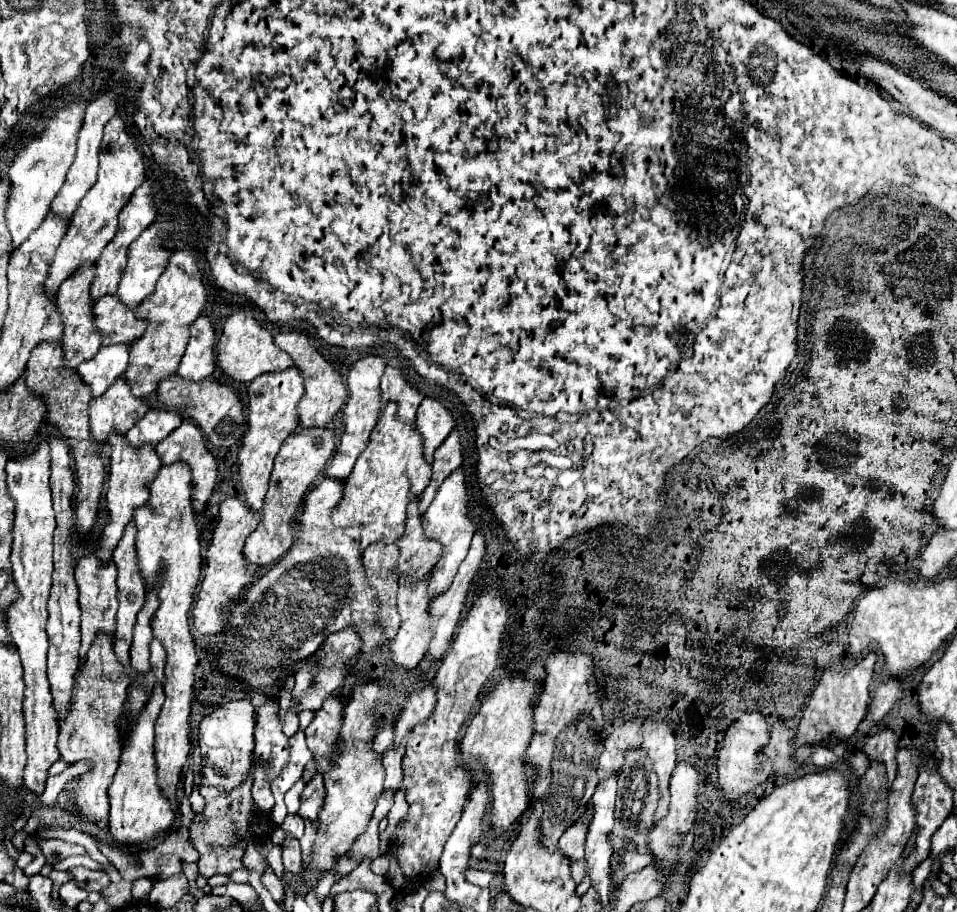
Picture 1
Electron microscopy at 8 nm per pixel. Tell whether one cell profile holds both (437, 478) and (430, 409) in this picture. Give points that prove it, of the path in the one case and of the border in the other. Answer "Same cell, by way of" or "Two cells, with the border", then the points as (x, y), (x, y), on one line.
Two cells, with the border (431, 463), (433, 462), (435, 451), (455, 429)

